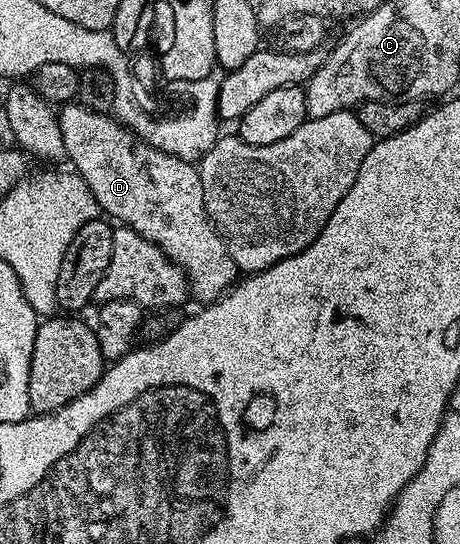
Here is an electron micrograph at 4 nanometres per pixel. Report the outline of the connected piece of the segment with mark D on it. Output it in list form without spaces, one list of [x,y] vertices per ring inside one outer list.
[[[78,101],[60,106],[57,114],[61,125],[61,139],[65,141],[66,162],[71,162],[75,166],[72,167],[74,174],[80,175],[85,185],[89,185],[104,216],[110,217],[116,224],[132,227],[134,231],[141,233],[141,237],[157,244],[168,259],[185,272],[192,300],[200,299],[200,304],[203,305],[214,303],[235,286],[241,272],[226,247],[226,241],[207,215],[199,168],[194,162],[144,143],[118,119],[102,111],[89,109]]]

